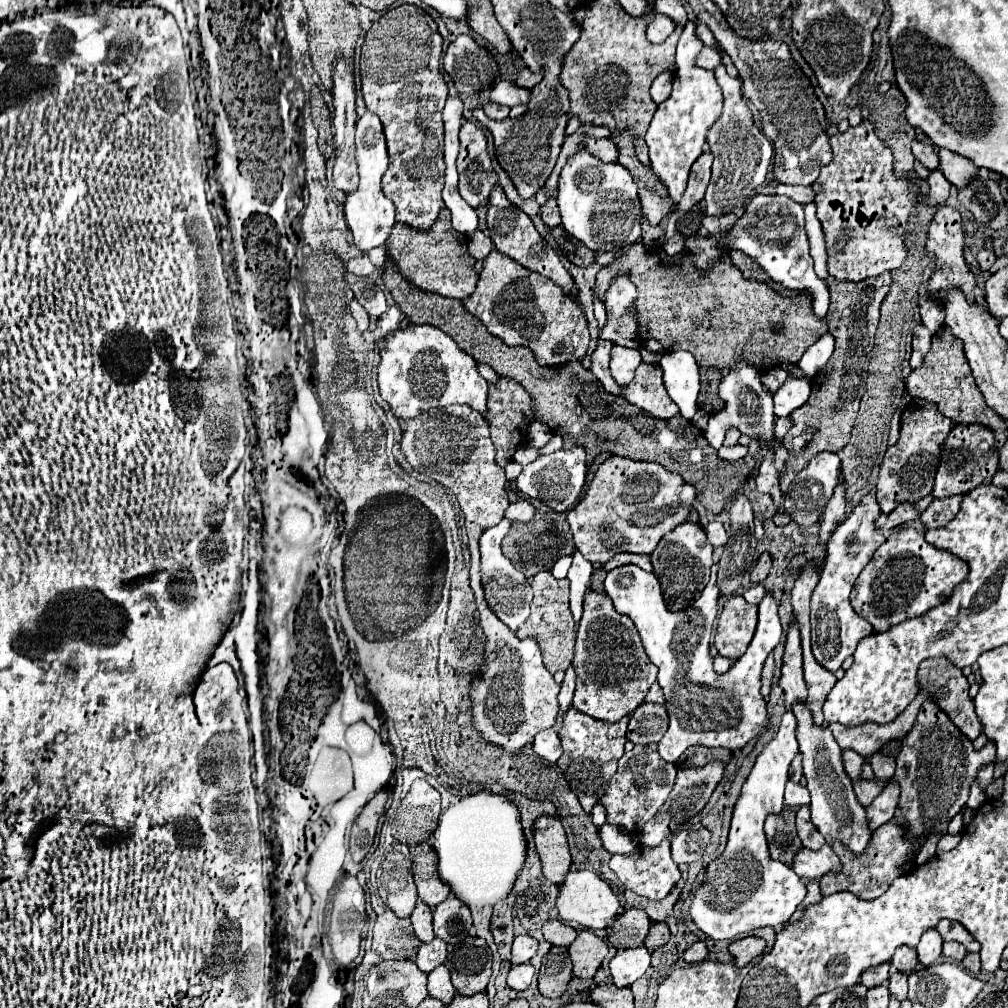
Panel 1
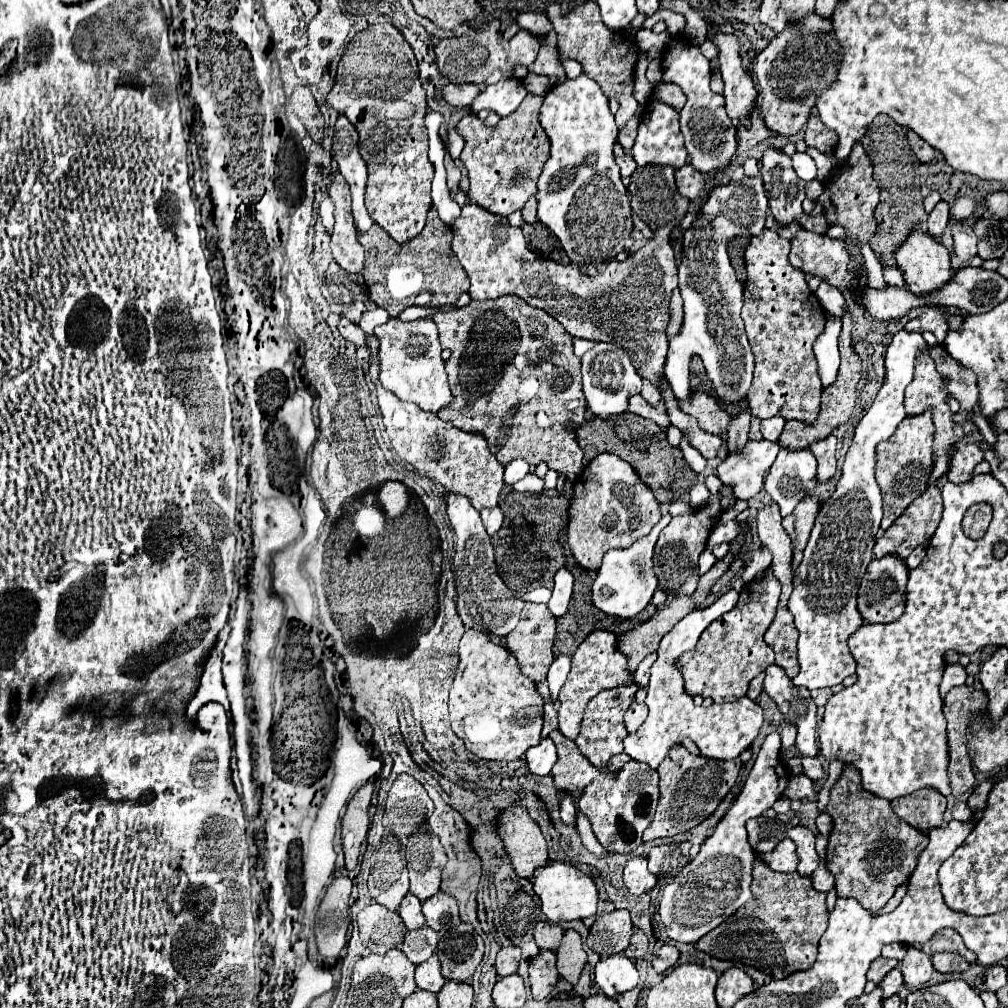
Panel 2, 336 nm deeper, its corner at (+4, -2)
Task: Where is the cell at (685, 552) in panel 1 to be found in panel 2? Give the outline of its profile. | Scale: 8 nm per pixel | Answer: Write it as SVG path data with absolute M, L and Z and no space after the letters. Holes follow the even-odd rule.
M708 474L706 478L706 486L710 490L710 498L704 508L696 510L696 514L684 514L684 516L674 516L672 522L660 532L660 538L656 542L656 550L654 550L654 574L658 578L660 588L668 594L668 598L676 598L676 596L692 596L692 592L696 592L698 586L698 558L706 548L706 540L716 524L716 520L722 514L720 502L718 499L718 488L722 486L720 478L716 474Z

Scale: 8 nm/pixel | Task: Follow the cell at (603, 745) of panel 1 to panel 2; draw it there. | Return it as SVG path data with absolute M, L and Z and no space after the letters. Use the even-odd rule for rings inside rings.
M636 684L618 686L618 688L612 688L612 690L604 690L596 698L590 700L590 704L586 708L586 714L584 714L584 720L582 720L582 730L580 730L580 734L578 734L578 738L574 742L580 748L582 756L594 768L606 768L614 754L624 752L622 742L624 742L624 736L628 736L626 724L624 724L624 712L634 702L636 690L638 690Z

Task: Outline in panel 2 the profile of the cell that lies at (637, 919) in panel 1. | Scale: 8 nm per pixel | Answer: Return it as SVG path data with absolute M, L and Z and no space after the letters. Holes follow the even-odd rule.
M614 910L610 914L598 916L588 934L588 948L600 956L610 956L624 952L630 944L634 926L628 910Z

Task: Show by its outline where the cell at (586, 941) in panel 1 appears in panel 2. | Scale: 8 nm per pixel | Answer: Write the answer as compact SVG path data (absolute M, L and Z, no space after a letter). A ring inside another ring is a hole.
M566 930L562 944L558 948L558 972L564 980L568 980L570 984L578 982L578 976L582 972L582 968L586 966L586 952L582 948L582 940L580 934L576 930Z

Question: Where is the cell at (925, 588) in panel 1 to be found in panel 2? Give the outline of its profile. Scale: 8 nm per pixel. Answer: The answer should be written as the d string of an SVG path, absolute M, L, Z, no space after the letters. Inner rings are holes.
M898 556L874 558L868 564L868 572L862 578L858 590L858 612L866 622L894 622L904 612L906 600L906 582L908 582L908 566Z

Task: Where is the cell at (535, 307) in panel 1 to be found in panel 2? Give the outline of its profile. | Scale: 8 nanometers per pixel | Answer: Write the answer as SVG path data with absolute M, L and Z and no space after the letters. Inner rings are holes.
M500 296L496 300L472 300L468 306L462 306L462 308L456 308L452 312L436 312L432 316L434 324L438 326L438 334L440 334L440 344L442 348L448 348L452 352L450 360L446 362L446 372L448 372L448 380L450 380L450 388L452 388L452 394L454 394L454 400L444 406L438 416L442 420L448 420L452 422L456 428L464 430L464 432L476 432L476 434L484 434L488 444L490 444L490 450L492 454L498 458L500 464L508 464L510 460L514 458L522 458L526 460L528 464L536 466L538 462L546 462L548 468L552 470L558 470L560 474L564 474L568 480L574 480L578 478L578 474L582 472L582 450L578 448L578 442L576 442L576 436L572 432L572 428L566 426L568 420L572 420L574 424L584 424L586 420L586 400L584 400L584 394L582 394L582 376L580 376L580 358L574 356L572 352L572 336L568 336L564 332L564 328L560 326L560 322L556 322L556 318L552 318L548 312L544 310L538 310L538 308L532 308L526 300L520 300L516 296Z

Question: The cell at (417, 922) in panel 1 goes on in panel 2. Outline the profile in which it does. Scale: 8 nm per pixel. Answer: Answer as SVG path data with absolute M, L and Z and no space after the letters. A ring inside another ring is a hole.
M406 894L406 898L402 900L402 904L398 908L398 914L404 920L404 924L406 924L408 930L418 930L420 926L424 926L422 902L414 894Z

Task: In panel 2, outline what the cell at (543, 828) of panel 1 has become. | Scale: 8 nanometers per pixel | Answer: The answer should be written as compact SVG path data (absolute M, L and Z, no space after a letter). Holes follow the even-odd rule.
M508 806L502 812L498 818L498 836L504 840L520 878L532 878L532 872L548 862L548 846L542 830L524 806Z

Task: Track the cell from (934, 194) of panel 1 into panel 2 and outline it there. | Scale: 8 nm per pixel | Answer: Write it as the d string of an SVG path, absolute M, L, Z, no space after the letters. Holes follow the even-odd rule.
M940 200L934 210L928 214L928 232L934 236L934 238L940 238L944 234L944 228L948 224L948 212L950 212L950 206L946 200Z

